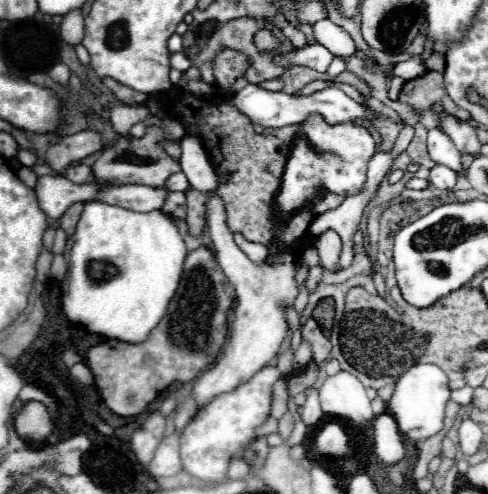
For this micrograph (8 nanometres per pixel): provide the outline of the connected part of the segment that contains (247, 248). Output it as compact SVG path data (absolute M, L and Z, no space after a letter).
M235 233L235 243L237 243L237 245L247 253L247 257L249 257L251 261L255 261L255 263L263 263L265 257L267 257L267 253L269 253L269 247L267 247L267 245L251 243L251 241L247 241L241 233Z

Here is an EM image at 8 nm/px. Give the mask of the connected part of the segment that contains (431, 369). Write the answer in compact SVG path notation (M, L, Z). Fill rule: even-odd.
M431 363L413 365L399 377L395 393L387 403L387 411L397 419L401 433L407 435L407 439L411 439L413 443L417 443L441 431L449 393L451 391L447 387L447 375L437 365L431 365Z

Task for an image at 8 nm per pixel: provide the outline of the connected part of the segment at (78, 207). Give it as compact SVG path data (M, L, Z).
M73 203L65 213L63 217L59 219L59 227L67 233L67 237L71 237L75 233L75 225L79 221L79 215L83 211L83 203Z

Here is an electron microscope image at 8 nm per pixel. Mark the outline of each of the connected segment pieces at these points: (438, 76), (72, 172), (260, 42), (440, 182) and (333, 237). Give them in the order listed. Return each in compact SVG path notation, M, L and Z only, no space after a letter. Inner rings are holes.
M427 71L425 75L413 81L407 81L399 95L399 101L409 103L419 113L425 109L431 109L431 105L439 101L451 115L459 117L461 121L471 121L471 115L451 101L451 97L443 87L443 73L437 73L437 71Z
M79 163L77 167L69 167L69 169L67 169L67 173L65 173L65 177L67 177L69 181L77 183L77 185L93 181L93 173L91 173L91 167L89 167L89 165L83 165L83 163Z
M259 31L255 35L255 45L261 49L261 51L275 51L277 49L277 39L269 33L269 31Z
M435 165L431 169L431 175L429 175L429 183L437 189L443 189L443 191L451 191L455 187L455 181L457 181L457 173L447 169L445 165Z
M325 231L317 239L317 251L321 257L321 265L325 271L339 271L339 255L341 255L341 237L335 231Z

